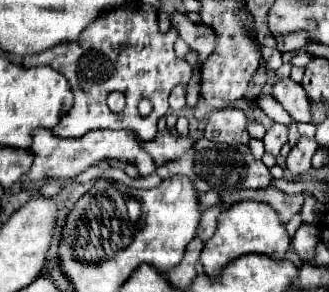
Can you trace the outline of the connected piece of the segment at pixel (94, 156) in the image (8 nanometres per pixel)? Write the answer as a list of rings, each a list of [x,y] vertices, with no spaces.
[[[39,129],[31,137],[33,137],[33,143],[31,143],[29,151],[33,153],[33,165],[31,165],[29,173],[21,179],[23,183],[27,183],[27,181],[37,183],[37,181],[45,181],[45,179],[73,179],[79,173],[83,173],[87,167],[97,165],[99,161],[105,161],[105,159],[129,161],[129,163],[137,165],[137,169],[143,177],[155,173],[155,169],[157,169],[153,159],[143,151],[141,141],[131,131],[91,131],[79,139],[59,139],[49,129]]]

